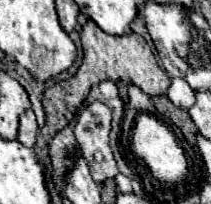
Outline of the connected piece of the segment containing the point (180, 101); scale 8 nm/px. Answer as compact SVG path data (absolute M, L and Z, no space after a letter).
M174 77L168 91L166 91L166 97L176 105L176 107L182 107L182 109L188 109L194 105L194 89L180 77Z

